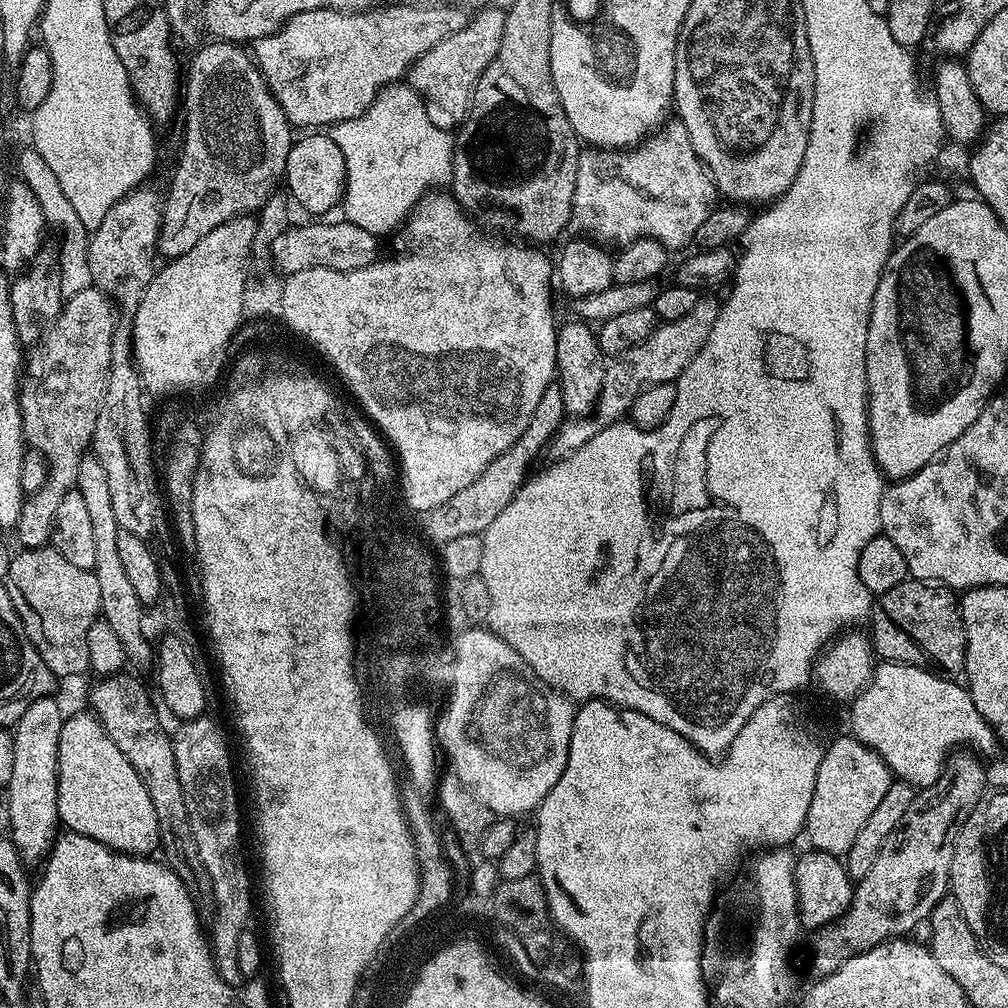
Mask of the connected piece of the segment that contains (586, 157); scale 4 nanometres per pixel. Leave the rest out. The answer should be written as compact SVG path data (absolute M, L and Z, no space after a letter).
M672 118L631 150L601 150L588 146L581 151L568 223L577 237L594 240L601 246L623 246L647 238L675 250L695 241L696 231L717 204L716 184L708 173L708 167L698 158L686 134L686 126L679 118Z

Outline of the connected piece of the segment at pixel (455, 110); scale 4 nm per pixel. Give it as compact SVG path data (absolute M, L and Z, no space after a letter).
M503 7L479 9L465 28L438 41L433 48L426 50L426 54L413 60L410 69L412 87L431 103L433 100L438 107L445 108L450 115L463 117L471 105L472 92L476 89L478 78L486 66L490 66L494 54L498 54L498 46L502 46L504 13Z

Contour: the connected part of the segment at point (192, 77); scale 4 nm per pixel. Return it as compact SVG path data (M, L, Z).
M219 38L211 41L205 48L200 49L196 57L192 60L192 65L186 68L186 87L182 92L182 108L184 104L184 120L188 125L184 128L184 149L180 152L180 165L176 168L176 173L172 176L172 189L169 190L168 196L163 201L164 219L160 222L160 238L158 241L158 252L164 255L164 258L175 258L186 254L186 250L190 250L193 246L202 242L202 238L206 238L206 234L210 234L210 230L214 230L214 226L222 226L222 222L232 220L236 216L255 213L263 208L264 203L268 201L269 196L277 191L276 184L285 179L284 171L286 170L286 158L290 154L294 143L293 125L288 123L286 114L282 110L282 106L276 100L276 96L268 88L268 83L264 81L264 76L260 72L260 66L250 55L247 47L241 46L239 43L231 40L222 40Z

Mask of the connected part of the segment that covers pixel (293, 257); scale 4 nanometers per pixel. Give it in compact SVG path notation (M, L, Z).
M314 220L312 224L299 223L288 228L272 243L273 265L280 268L283 275L289 276L301 273L302 270L324 269L350 270L360 269L362 266L370 265L379 257L379 239L345 220L338 222L326 222L327 220Z

